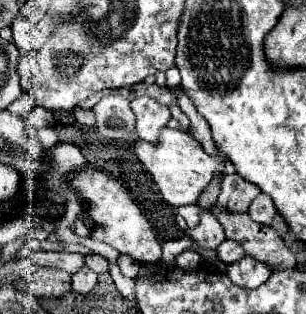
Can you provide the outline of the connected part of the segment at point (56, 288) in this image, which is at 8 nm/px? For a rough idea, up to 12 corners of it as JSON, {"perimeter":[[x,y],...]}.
{"perimeter":[[38,268],[26,292],[32,298],[60,298],[70,274]]}

